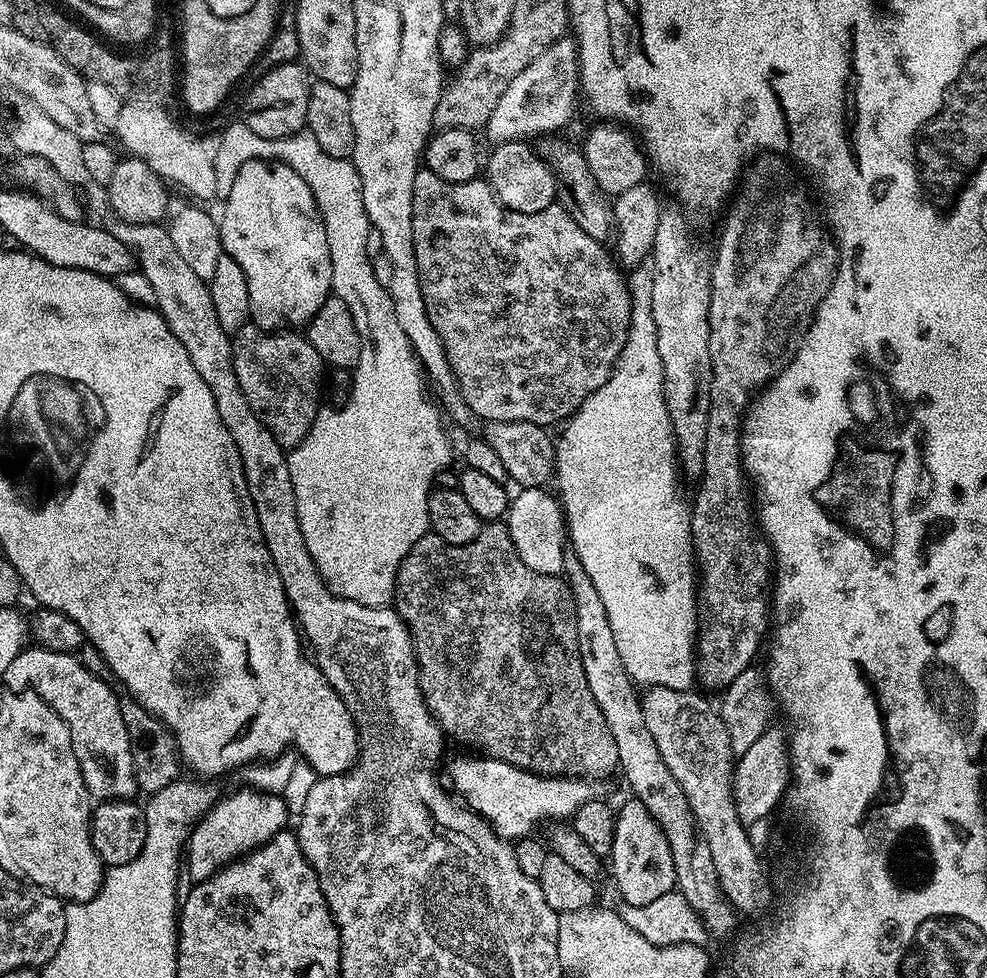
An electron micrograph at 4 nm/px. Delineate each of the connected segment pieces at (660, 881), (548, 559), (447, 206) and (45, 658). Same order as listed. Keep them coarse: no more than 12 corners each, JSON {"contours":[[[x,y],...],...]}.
{"contours":[[[635,798],[616,812],[616,888],[645,906],[676,888],[670,842]],[[520,488],[506,523],[518,558],[560,576],[566,525],[559,499]],[[414,174],[428,317],[473,417],[567,421],[625,273],[559,203]],[[28,646],[6,688],[64,719],[89,796],[137,795],[118,695],[75,655]]]}

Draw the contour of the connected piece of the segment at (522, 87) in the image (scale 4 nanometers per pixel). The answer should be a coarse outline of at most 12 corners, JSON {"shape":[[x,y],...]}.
{"shape":[[571,35],[544,48],[498,98],[493,145],[556,134],[578,108]]}

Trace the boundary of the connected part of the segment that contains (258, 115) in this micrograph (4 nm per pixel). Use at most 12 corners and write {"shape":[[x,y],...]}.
{"shape":[[303,63],[271,68],[242,100],[254,134],[277,140],[308,123]]}

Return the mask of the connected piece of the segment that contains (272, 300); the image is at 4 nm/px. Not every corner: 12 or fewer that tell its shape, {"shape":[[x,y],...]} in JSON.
{"shape":[[280,160],[235,169],[220,246],[251,323],[299,329],[332,291],[310,186]]}

